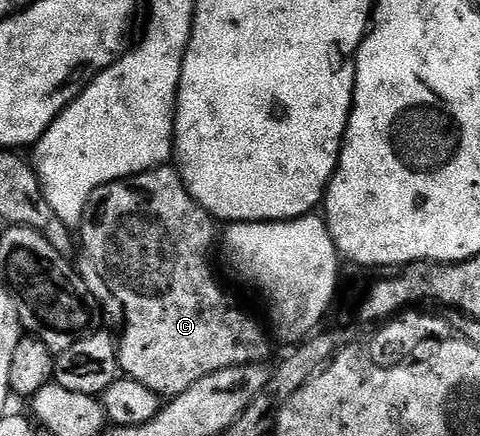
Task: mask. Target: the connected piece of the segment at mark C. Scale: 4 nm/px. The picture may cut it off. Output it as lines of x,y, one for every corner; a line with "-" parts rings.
159,165
154,167
151,171
145,171
144,173
140,173
139,175
130,175
126,179
117,179
114,183
109,183
108,185
104,185
100,189
96,189
96,193
92,193
92,197
88,201
88,205
86,206
86,212
84,213
84,217
82,218
82,226
80,228
80,234
82,234
82,239
80,235
80,243
82,243
86,248
84,248
85,254
90,255
93,261
96,261
96,265
99,266
100,273
104,275
106,281
108,281
108,289
112,289
112,292
116,293
117,300
123,306
124,317
126,318
126,322
124,326
121,328
120,338
117,340
118,345
118,366
120,368
121,374
125,376
127,379
135,379
136,381
140,381
140,385
148,385
148,389
152,389
156,394
160,397
173,397
179,395
180,393
184,393
184,389
192,389
192,385
196,385
196,381
200,381
200,377
208,377
208,373
216,373
220,369
228,369
229,367
235,367
236,365
244,365
245,363
260,363
266,360
269,360
270,355
270,343
271,340
268,338
267,332
264,330
262,332
262,327
258,323
254,323
254,319
249,315
246,311
241,311
240,308
237,307
236,304
233,303
232,300
229,299
228,296
222,292
222,287
218,284
218,279
214,276
214,243
216,247
216,235
214,239
214,226
216,226
216,220
213,215
210,214
209,211
204,210
202,206
198,202
195,201
194,198
188,193
188,189
184,185
184,181
182,180
182,176
178,174
177,170
173,166
170,165

